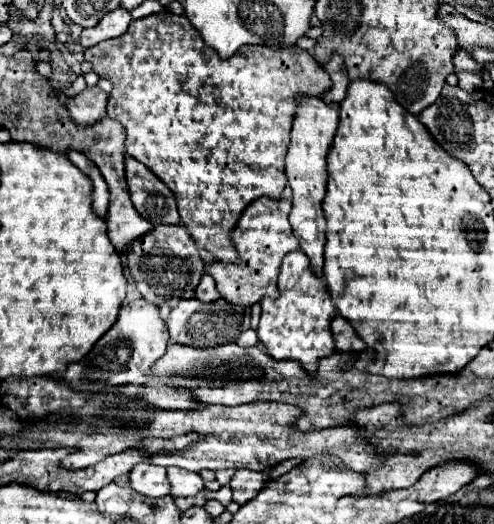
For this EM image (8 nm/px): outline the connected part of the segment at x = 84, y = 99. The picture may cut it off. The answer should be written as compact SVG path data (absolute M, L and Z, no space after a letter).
M85 88L81 94L67 102L75 126L89 128L107 116L107 94L99 88Z

